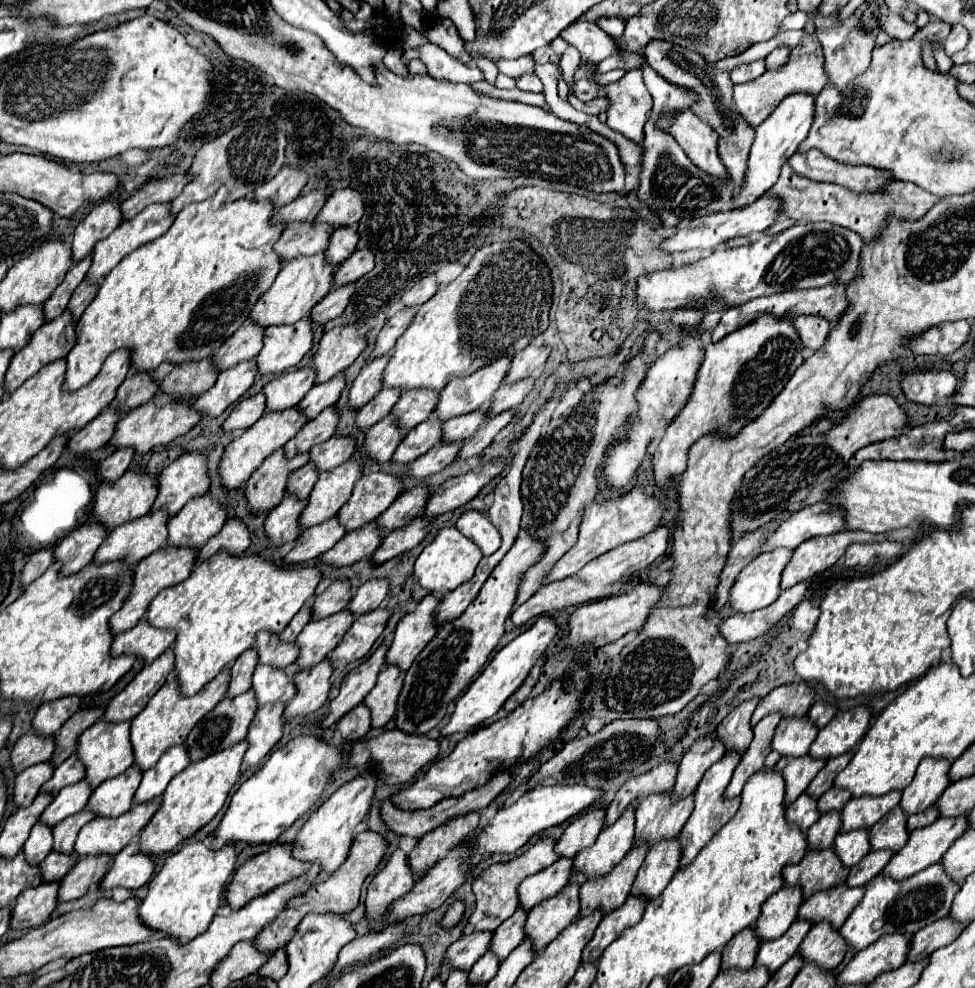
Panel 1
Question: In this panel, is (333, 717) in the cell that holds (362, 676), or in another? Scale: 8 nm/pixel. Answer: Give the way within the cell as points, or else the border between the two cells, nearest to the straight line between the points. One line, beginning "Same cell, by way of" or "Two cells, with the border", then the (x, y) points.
Same cell, by way of (362, 688)

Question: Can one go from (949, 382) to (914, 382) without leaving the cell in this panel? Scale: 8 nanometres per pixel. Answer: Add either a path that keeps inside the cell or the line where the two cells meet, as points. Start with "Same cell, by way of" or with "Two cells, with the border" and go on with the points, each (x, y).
Same cell, by way of (929, 378)

